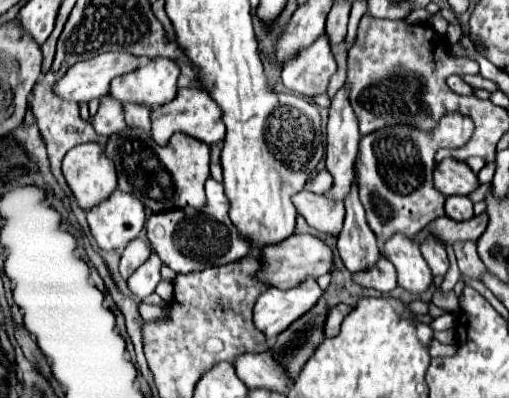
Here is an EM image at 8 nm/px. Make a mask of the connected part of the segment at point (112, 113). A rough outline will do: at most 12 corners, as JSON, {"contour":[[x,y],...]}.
{"contour":[[105,97],[93,119],[99,135],[123,131],[123,105]]}

